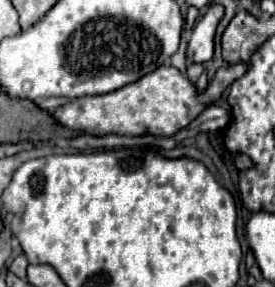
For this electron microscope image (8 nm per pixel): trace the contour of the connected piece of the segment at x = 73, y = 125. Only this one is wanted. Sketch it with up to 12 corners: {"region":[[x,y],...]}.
{"region":[[221,66],[203,94],[177,68],[53,110],[71,130],[171,136],[245,74]]}

